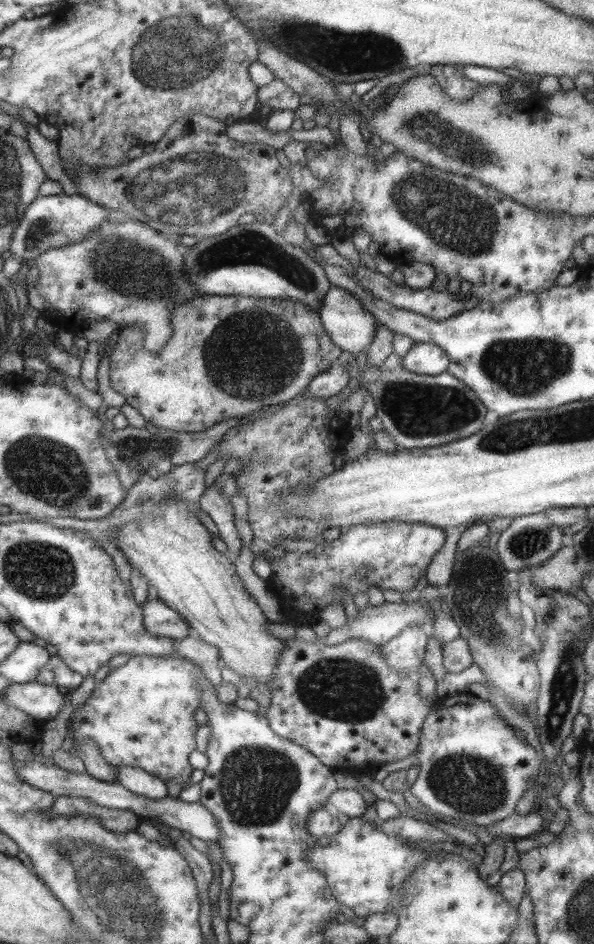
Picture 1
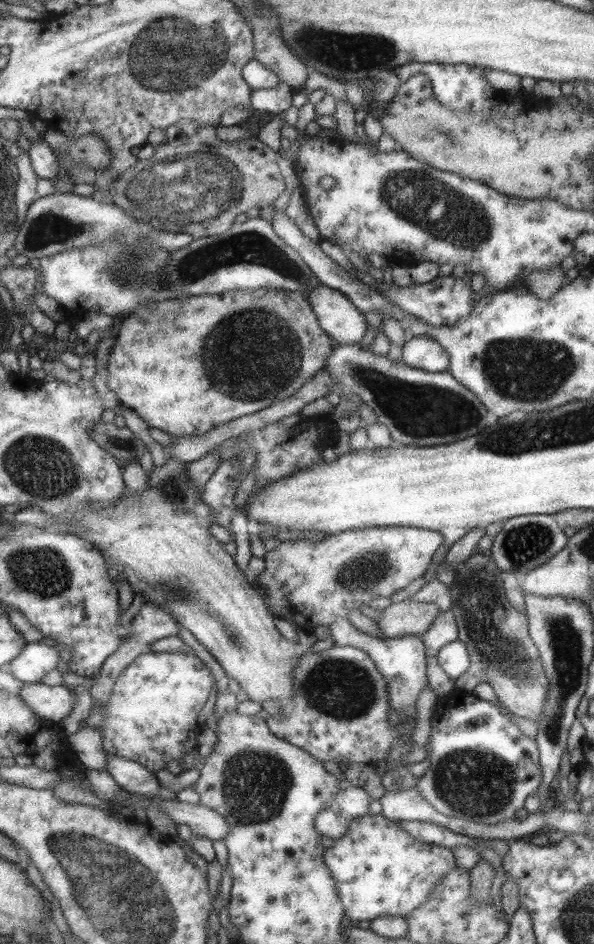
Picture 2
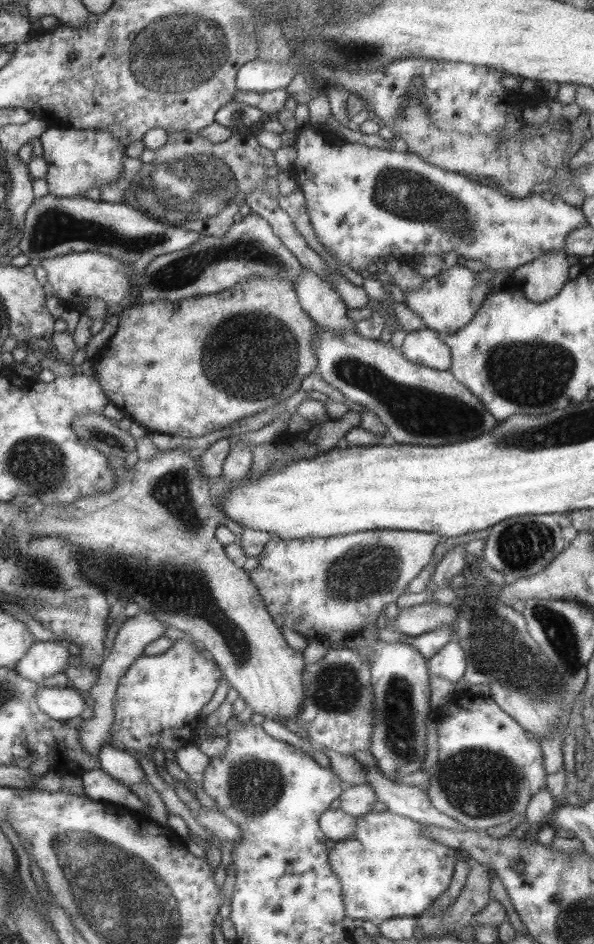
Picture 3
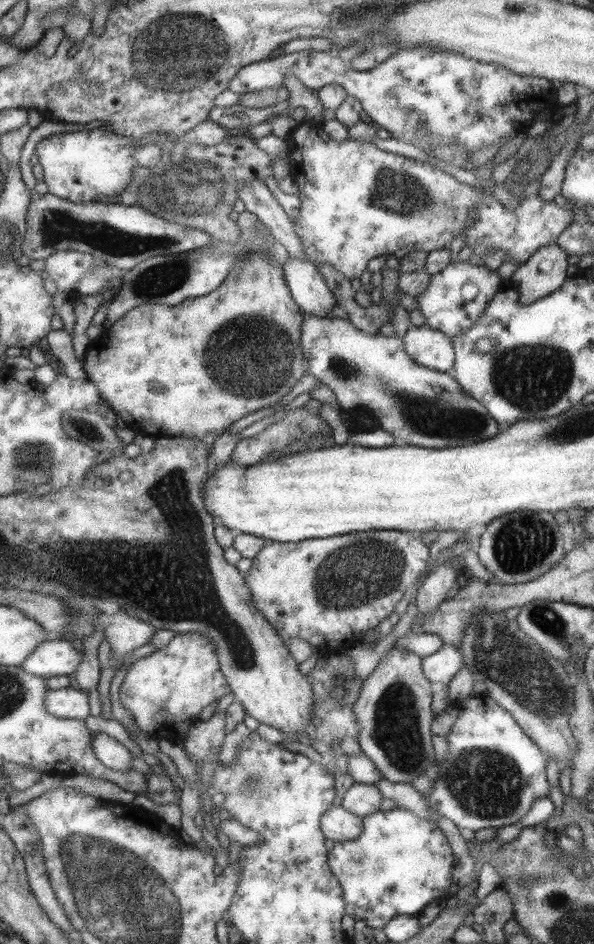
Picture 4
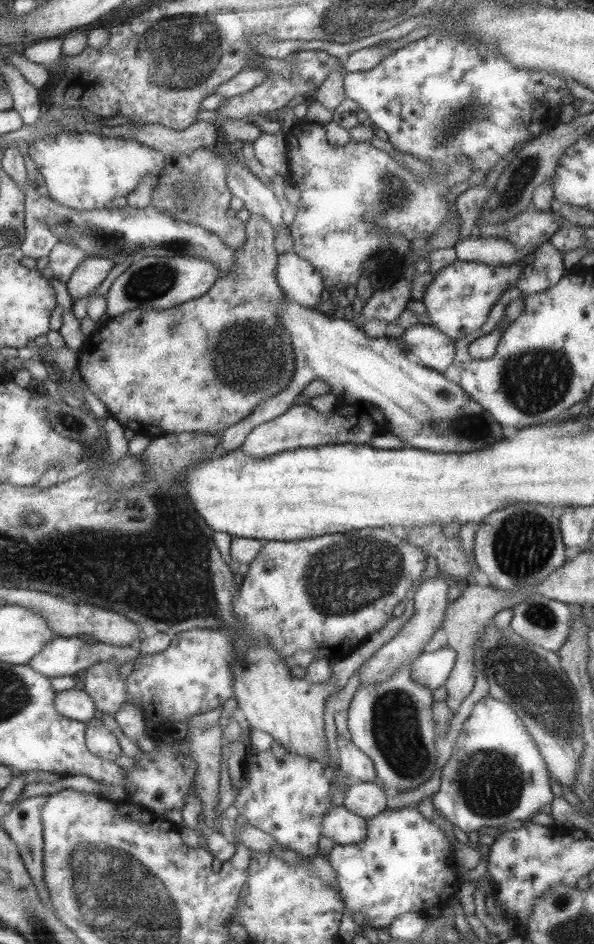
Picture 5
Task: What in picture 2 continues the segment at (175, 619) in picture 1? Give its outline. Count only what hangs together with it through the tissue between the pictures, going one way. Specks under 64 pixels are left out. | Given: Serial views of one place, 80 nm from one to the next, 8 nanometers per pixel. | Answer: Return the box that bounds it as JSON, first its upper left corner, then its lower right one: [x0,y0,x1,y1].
[88,604,179,702]

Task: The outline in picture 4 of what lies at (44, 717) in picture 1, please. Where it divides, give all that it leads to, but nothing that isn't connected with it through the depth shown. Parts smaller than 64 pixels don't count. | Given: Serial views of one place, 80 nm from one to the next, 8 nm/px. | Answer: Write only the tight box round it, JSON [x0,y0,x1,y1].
[45,685,90,721]

